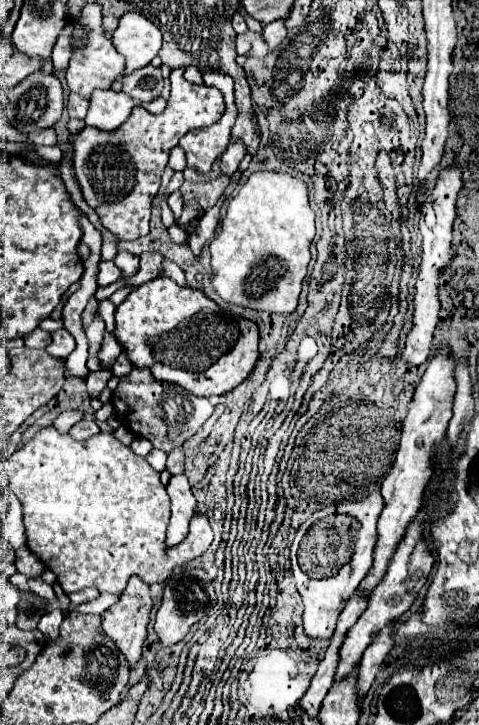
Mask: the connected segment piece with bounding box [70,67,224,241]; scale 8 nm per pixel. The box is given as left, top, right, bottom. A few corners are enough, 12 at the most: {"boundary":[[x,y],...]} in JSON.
{"boundary":[[170,73],[162,115],[70,135],[74,173],[121,241],[148,235],[170,149],[224,113]]}

